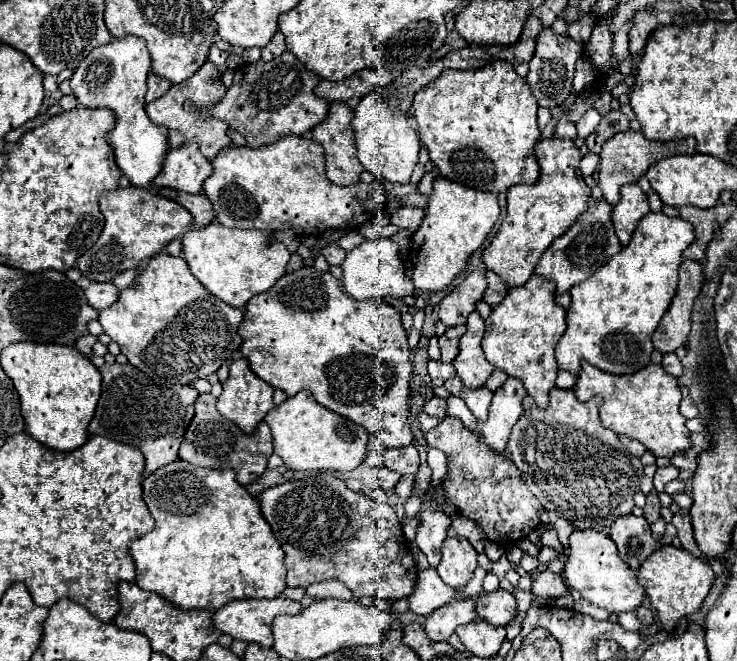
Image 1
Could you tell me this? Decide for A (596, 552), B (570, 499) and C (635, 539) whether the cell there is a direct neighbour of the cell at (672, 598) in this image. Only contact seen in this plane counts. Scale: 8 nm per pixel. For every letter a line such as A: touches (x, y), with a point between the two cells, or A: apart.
A: touches (639, 583)
B: apart
C: touches (648, 557)

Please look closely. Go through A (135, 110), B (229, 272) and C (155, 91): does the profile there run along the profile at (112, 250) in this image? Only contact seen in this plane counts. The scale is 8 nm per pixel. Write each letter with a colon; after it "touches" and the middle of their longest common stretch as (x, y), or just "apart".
A: touches (140, 186)
B: touches (187, 231)
C: apart

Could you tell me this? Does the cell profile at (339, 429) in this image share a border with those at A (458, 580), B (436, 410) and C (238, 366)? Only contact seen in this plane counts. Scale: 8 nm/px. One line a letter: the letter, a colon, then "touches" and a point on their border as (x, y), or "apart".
A: apart
B: apart
C: touches (267, 412)

